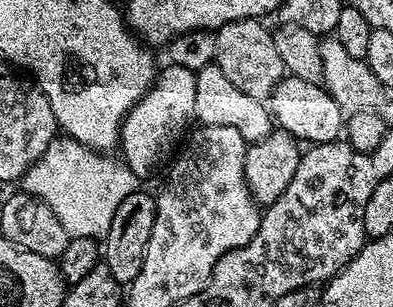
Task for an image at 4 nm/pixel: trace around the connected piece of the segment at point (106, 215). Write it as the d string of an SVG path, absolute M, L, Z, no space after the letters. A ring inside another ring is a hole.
M55 138L44 150L44 154L22 175L20 181L21 191L40 198L52 209L52 214L60 218L60 226L64 226L66 233L71 236L105 237L108 226L112 226L112 214L116 214L116 206L128 198L128 194L139 191L140 180L134 175L133 170L126 167L121 159L113 155L96 152L80 142L69 138Z

